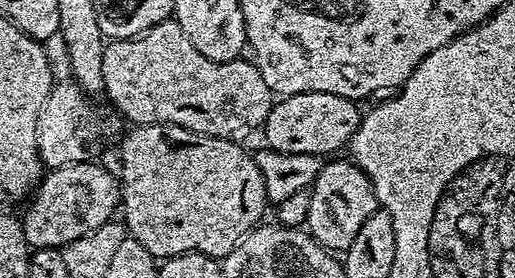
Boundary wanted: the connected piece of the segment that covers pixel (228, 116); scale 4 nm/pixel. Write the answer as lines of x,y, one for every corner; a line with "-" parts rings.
174,20
149,28
138,38
108,41
101,72
106,101
135,126
170,124
208,138
242,143
262,127
273,105
269,84
261,80
254,62
218,62
201,56

